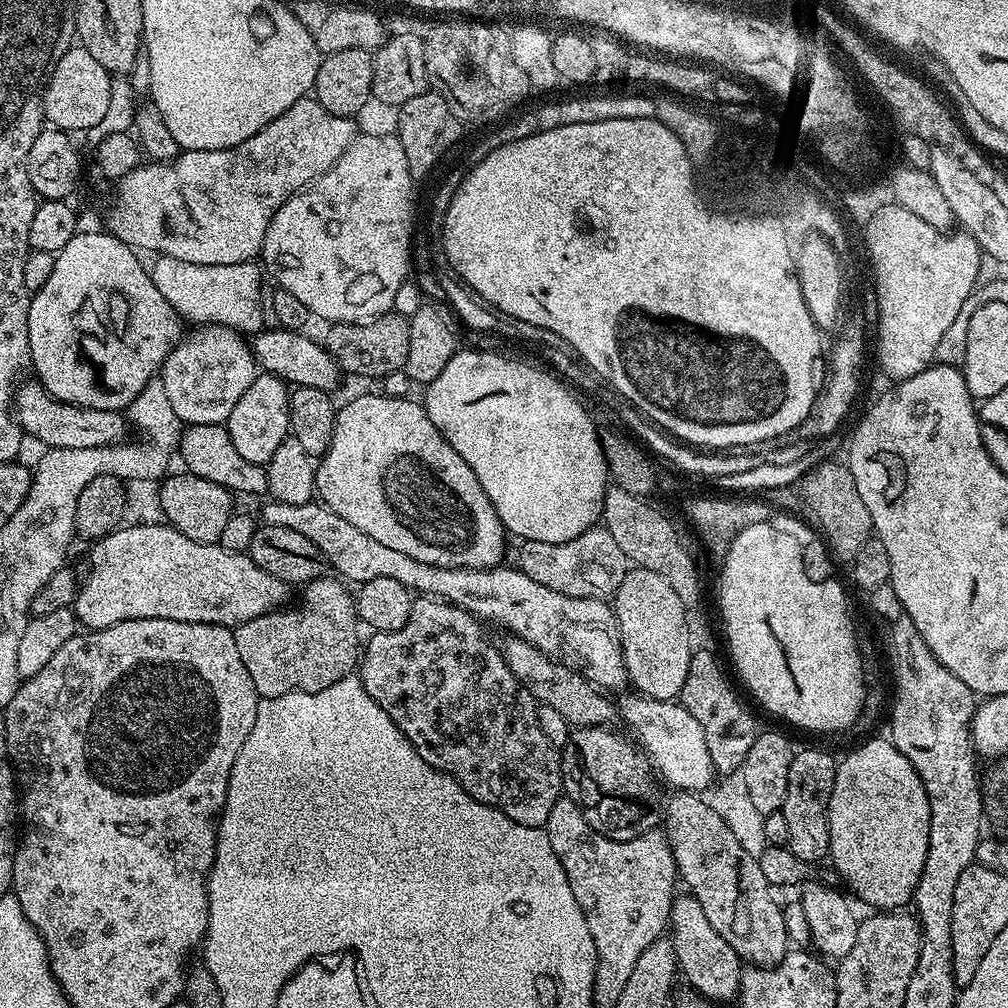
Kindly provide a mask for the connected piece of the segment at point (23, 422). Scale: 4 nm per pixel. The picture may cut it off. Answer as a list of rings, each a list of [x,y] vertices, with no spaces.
[[[39,382],[21,383],[16,390],[14,415],[17,424],[44,444],[45,449],[65,448],[66,450],[90,450],[94,446],[119,444],[130,432],[130,424],[123,411],[107,412],[93,408],[79,408],[77,404],[64,404],[56,400]]]

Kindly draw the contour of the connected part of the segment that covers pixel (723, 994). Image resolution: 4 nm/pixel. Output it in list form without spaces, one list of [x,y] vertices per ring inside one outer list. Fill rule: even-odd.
[[[690,894],[677,895],[672,901],[670,939],[676,951],[679,975],[688,979],[687,987],[691,991],[700,993],[709,1002],[735,1001],[736,993],[740,990],[740,956],[734,946],[730,946],[730,942],[726,942],[726,938],[722,938],[722,934],[718,934],[714,926],[710,926],[702,906],[698,906],[698,902]]]

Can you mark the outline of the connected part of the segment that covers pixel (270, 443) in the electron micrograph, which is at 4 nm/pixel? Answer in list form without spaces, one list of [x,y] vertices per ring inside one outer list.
[[[260,374],[242,394],[242,398],[238,399],[238,404],[234,406],[226,427],[238,454],[242,454],[248,462],[267,465],[268,460],[274,458],[274,450],[278,450],[278,446],[282,446],[282,442],[289,439],[289,395],[289,385],[285,384],[280,377]]]

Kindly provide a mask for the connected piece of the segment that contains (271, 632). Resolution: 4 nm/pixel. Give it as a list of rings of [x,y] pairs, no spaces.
[[[321,578],[313,580],[310,588],[311,591],[328,592],[328,600],[308,600],[301,606],[297,612],[288,612],[289,610],[277,610],[275,612],[267,612],[258,618],[254,618],[245,624],[237,624],[234,629],[234,642],[238,646],[238,655],[242,657],[242,666],[246,666],[246,674],[250,674],[250,682],[254,682],[254,690],[257,697],[269,700],[270,698],[278,698],[282,694],[290,694],[291,692],[317,692],[318,690],[326,690],[326,686],[334,686],[334,682],[338,682],[342,678],[353,675],[357,671],[358,661],[362,656],[362,636],[356,633],[358,629],[358,617],[356,615],[356,602],[351,591],[347,592],[343,588],[345,585],[339,579]]]

